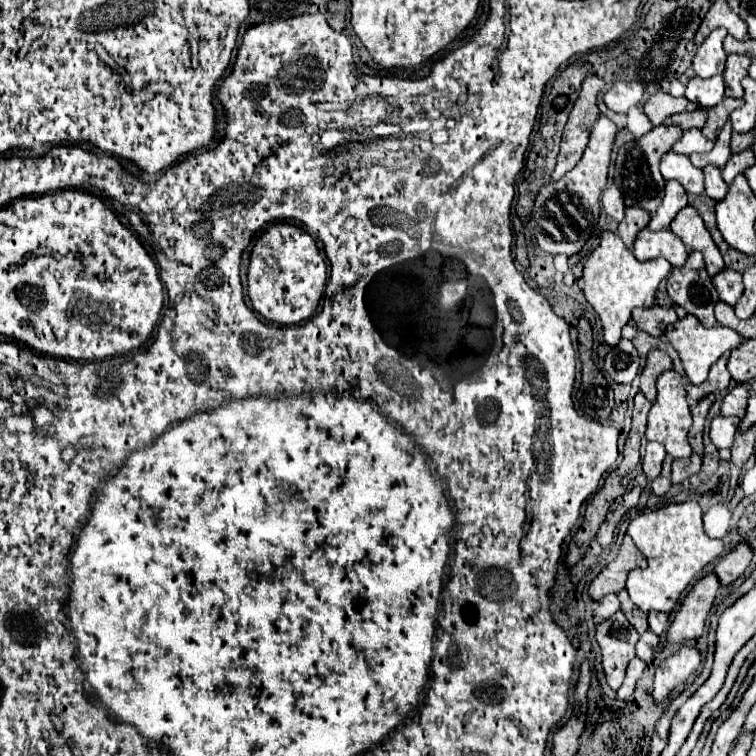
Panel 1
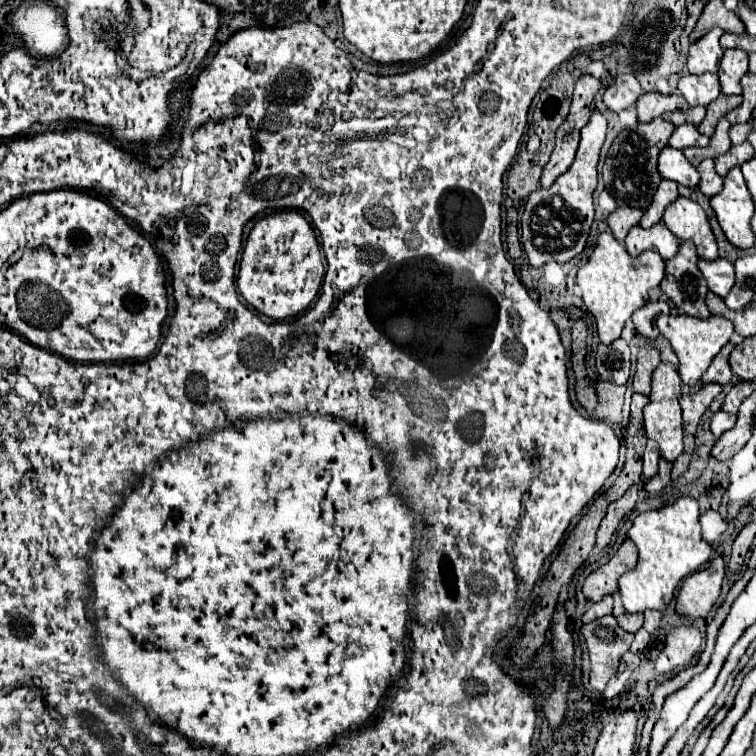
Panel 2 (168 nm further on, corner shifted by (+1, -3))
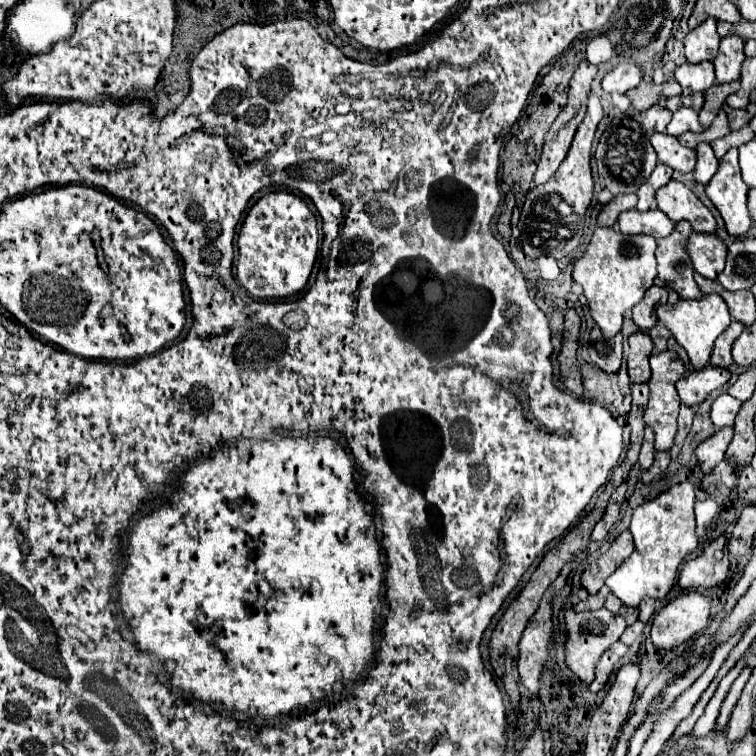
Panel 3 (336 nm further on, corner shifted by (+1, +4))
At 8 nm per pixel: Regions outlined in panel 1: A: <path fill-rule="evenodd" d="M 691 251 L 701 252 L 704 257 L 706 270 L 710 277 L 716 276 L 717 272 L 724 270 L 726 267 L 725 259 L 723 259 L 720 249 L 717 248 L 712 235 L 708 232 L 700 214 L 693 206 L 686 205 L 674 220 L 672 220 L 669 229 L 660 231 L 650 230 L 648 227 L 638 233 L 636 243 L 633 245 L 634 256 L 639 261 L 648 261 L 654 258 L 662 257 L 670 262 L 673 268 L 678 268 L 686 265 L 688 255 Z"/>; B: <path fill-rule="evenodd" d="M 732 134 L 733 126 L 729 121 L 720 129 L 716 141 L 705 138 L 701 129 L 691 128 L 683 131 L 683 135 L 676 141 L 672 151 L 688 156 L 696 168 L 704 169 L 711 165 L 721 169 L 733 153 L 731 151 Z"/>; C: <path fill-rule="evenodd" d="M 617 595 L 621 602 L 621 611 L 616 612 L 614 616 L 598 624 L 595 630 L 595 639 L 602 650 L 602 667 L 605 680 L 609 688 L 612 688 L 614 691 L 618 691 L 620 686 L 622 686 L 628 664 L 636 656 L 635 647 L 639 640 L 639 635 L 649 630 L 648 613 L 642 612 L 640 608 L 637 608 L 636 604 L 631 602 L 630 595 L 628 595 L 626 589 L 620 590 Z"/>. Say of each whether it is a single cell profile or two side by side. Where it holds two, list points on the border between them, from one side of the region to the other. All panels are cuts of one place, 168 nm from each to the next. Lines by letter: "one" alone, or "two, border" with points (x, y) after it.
A: two, border (669, 228), (680, 240), (690, 251)
B: two, border (715, 141), (708, 151), (694, 152), (688, 156)
C: two, border (621, 610), (630, 623), (638, 635)

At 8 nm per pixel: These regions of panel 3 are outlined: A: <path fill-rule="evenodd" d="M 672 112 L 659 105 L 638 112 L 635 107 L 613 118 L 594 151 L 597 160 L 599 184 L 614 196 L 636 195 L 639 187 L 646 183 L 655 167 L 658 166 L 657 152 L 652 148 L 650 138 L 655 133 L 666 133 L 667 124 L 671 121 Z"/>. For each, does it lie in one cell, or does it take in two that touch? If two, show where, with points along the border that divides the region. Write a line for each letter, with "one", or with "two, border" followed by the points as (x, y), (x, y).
A: one

